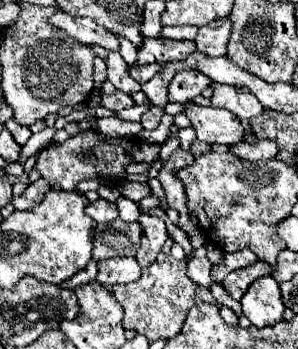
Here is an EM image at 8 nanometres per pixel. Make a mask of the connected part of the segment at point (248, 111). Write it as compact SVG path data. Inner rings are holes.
M212 83L212 105L232 111L238 119L252 119L264 111L260 101L246 89L246 87L234 87L234 85L222 85Z

